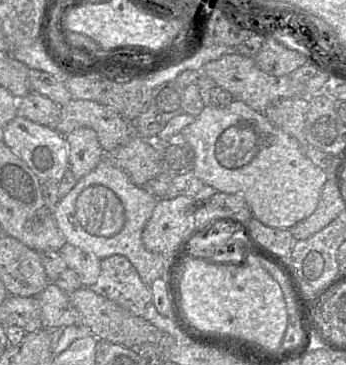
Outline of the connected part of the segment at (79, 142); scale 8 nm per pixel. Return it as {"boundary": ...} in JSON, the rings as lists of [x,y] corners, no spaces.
{"boundary":[[[80,127],[65,136],[69,145],[69,168],[81,179],[105,158],[97,133],[89,127]]]}

